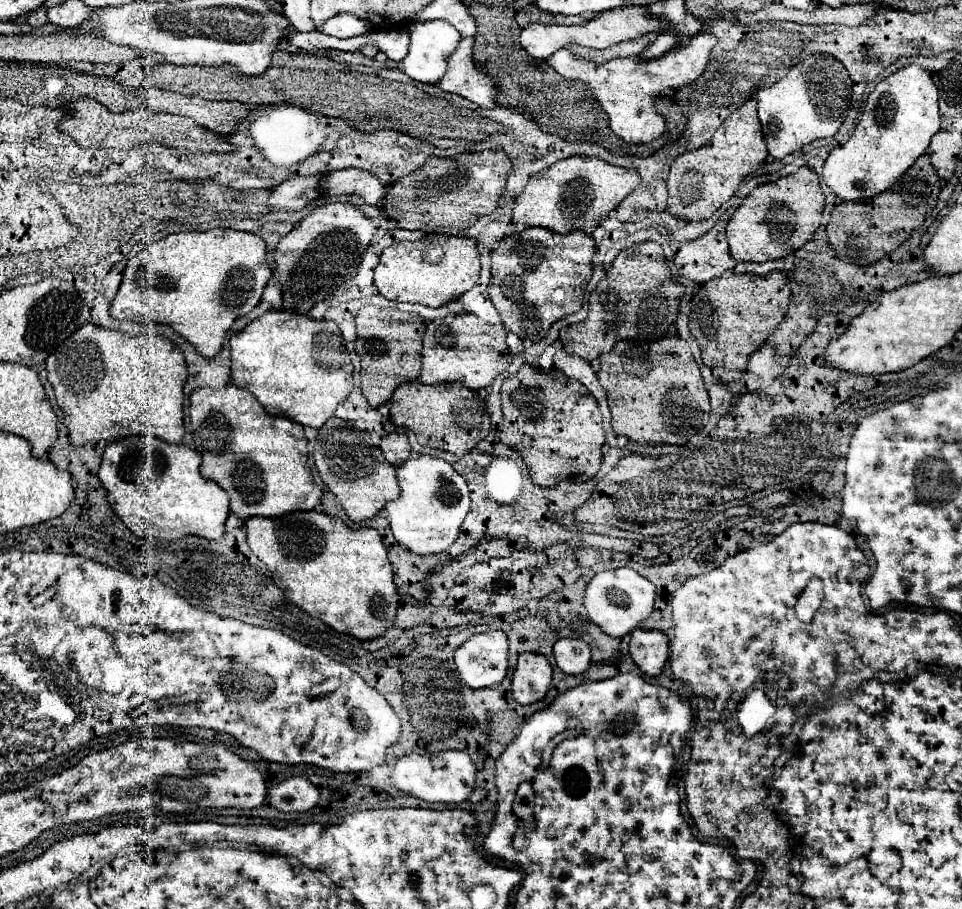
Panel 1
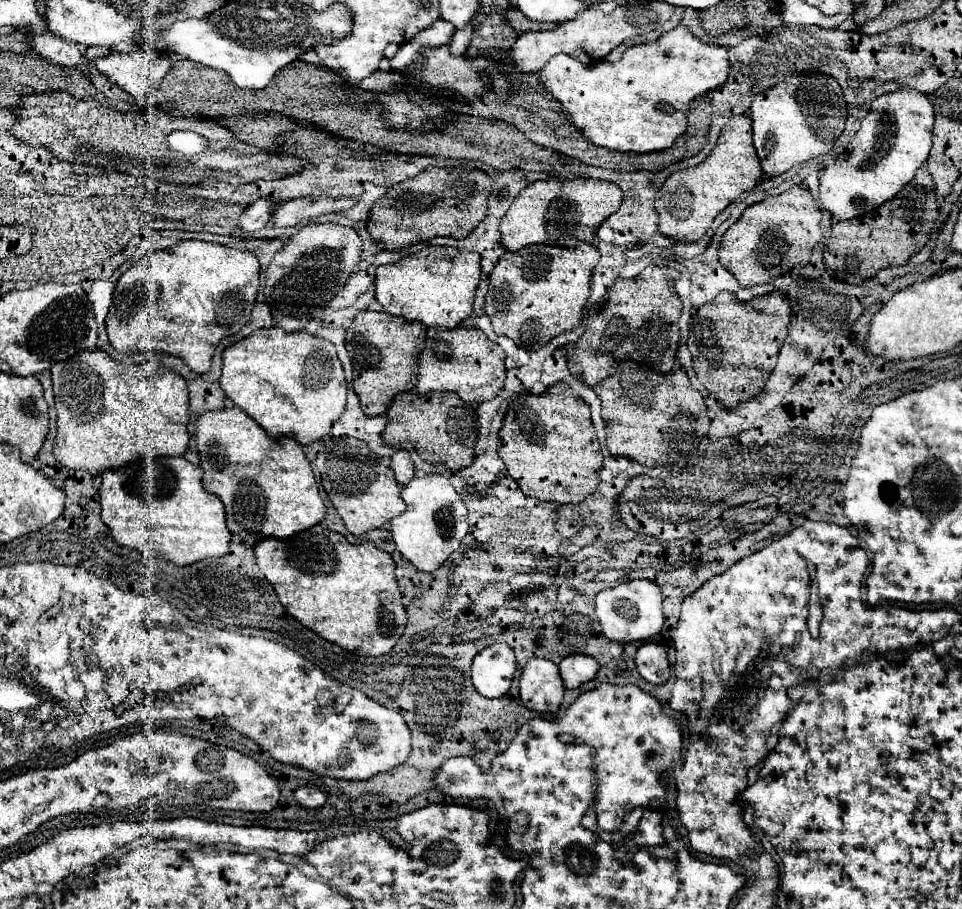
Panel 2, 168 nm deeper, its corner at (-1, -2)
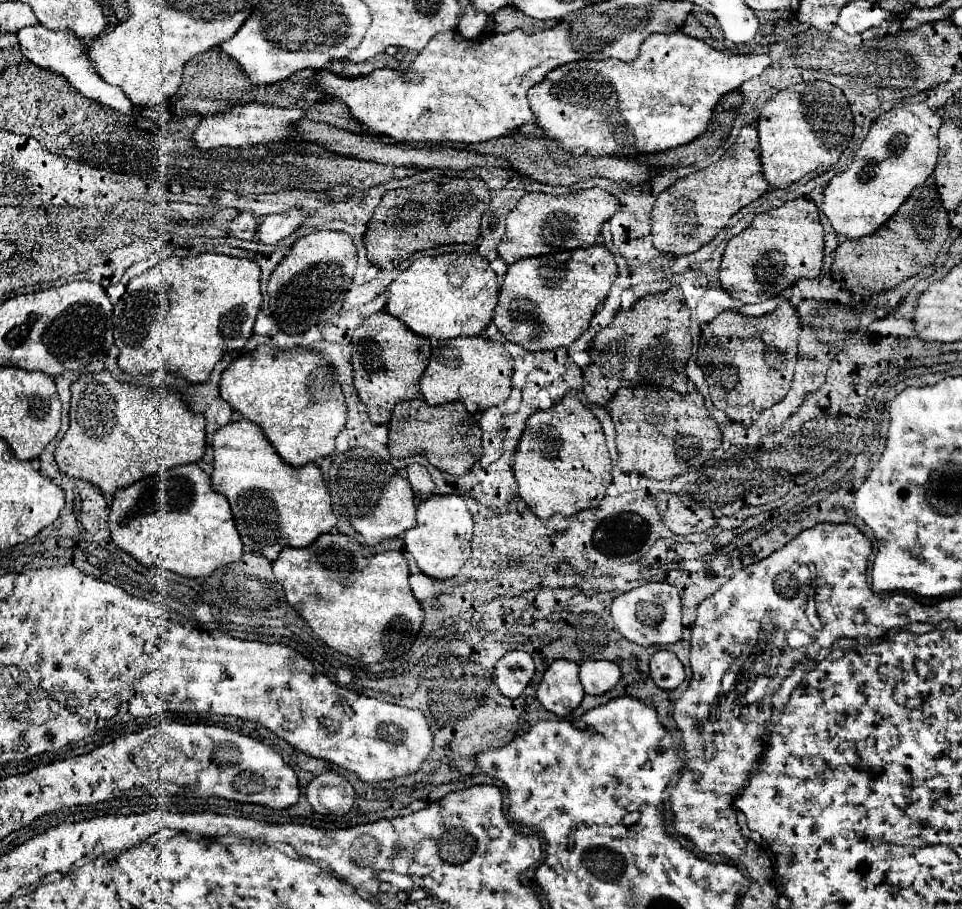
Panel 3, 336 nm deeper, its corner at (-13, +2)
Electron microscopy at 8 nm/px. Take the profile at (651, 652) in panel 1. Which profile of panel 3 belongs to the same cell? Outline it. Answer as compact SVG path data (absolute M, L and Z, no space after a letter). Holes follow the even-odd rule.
M661 649L661 651L653 653L649 667L651 667L653 681L661 689L675 689L685 679L685 669L683 669L681 661L677 659L675 653L671 653L667 649Z

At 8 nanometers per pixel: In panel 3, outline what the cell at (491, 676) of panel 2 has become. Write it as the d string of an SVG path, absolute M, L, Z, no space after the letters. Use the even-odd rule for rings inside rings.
M509 651L497 661L495 683L505 697L515 699L531 683L533 673L535 673L535 665L533 665L533 657L529 653Z

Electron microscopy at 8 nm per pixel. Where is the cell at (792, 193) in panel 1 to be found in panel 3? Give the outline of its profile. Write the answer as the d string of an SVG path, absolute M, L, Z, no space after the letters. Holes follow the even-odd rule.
M797 197L781 207L759 213L745 231L727 243L719 271L721 287L731 291L743 303L761 303L779 295L801 277L815 279L823 265L823 237L819 209L809 197Z

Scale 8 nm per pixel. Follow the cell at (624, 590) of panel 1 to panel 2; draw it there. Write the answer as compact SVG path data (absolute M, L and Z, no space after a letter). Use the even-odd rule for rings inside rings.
M635 579L629 583L621 583L611 589L603 589L595 597L595 615L603 627L607 639L617 643L633 643L633 641L653 641L663 629L663 607L661 607L661 591L653 581Z

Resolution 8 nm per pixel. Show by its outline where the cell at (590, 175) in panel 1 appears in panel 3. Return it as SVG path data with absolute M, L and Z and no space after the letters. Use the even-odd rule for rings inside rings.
M601 187L579 189L565 195L527 193L507 215L507 229L497 251L505 263L515 263L523 257L557 253L577 247L591 247L597 243L603 223L609 221L619 209L619 199Z

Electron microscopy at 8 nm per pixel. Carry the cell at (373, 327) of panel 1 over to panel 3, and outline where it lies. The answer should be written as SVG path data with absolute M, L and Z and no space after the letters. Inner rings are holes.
M379 311L367 317L353 333L353 377L361 403L367 407L369 419L377 425L389 423L399 401L419 397L419 379L431 357L431 341L417 337L405 329L403 321Z

